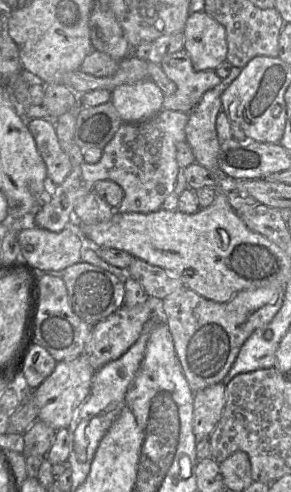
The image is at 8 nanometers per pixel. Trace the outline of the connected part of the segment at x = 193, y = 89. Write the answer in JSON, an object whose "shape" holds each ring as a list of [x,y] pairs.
{"shape":[[[185,49],[164,57],[159,64],[177,87],[174,94],[164,96],[163,109],[166,110],[189,114],[202,96],[222,81],[214,70],[194,69]]]}

